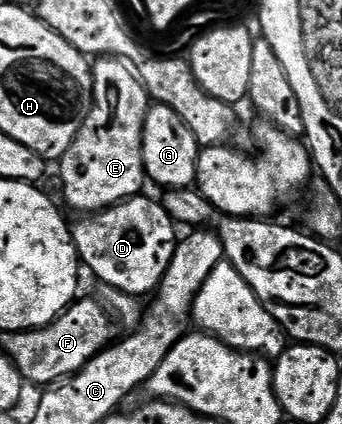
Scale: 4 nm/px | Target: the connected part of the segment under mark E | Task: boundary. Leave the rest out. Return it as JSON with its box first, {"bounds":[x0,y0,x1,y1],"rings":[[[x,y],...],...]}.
{"bounds":[58,56,149,212],"rings":[[[99,56],[94,59],[91,68],[91,107],[85,116],[85,120],[81,124],[81,128],[77,132],[77,136],[73,140],[73,144],[69,144],[69,148],[58,159],[59,166],[59,182],[63,185],[63,198],[75,210],[83,210],[79,212],[94,212],[97,210],[107,210],[111,206],[116,206],[119,202],[124,202],[126,198],[133,198],[144,193],[143,182],[145,183],[145,175],[143,172],[143,121],[149,109],[149,95],[147,89],[143,86],[142,80],[138,73],[124,59],[113,58],[110,56]]]}

